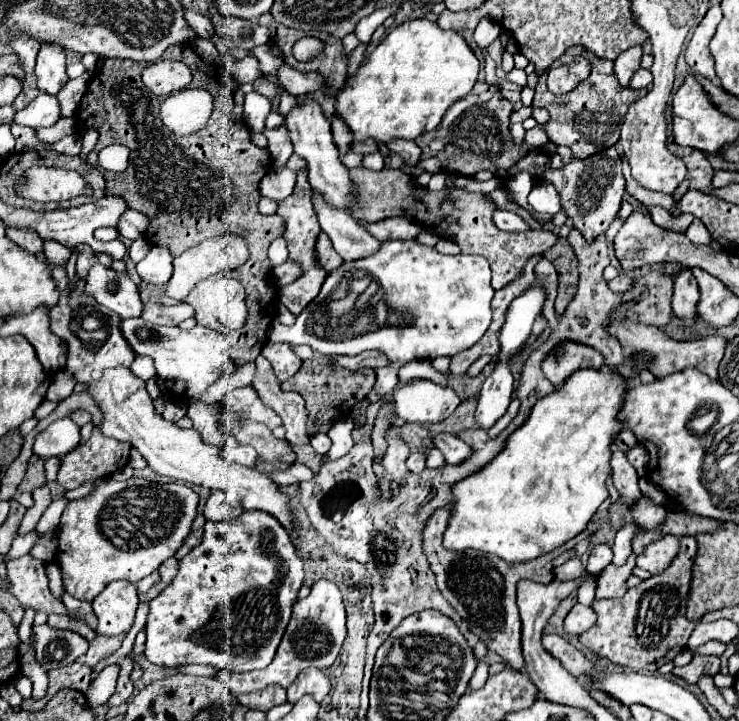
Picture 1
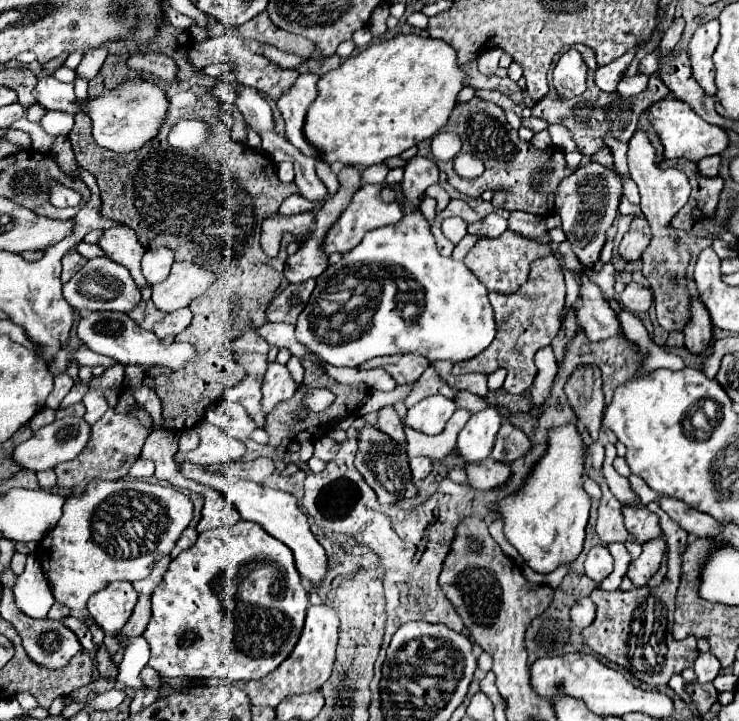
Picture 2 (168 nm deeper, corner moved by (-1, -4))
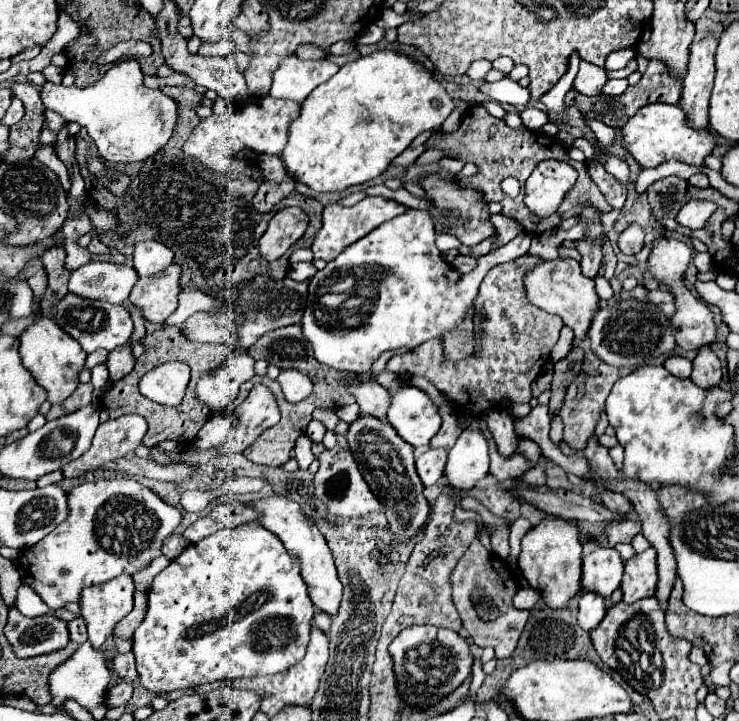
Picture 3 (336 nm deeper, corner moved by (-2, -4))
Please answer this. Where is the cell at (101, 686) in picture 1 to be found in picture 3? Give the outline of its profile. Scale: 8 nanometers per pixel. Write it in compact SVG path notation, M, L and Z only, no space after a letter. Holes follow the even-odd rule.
M119 575L103 585L87 587L81 593L81 617L87 623L89 641L93 647L101 647L113 627L129 615L133 609L133 591L135 587L131 575Z

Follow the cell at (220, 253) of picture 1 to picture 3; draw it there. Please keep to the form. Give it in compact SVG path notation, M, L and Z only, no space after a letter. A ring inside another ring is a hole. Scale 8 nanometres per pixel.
M169 265L163 273L153 277L139 277L135 289L129 293L129 303L133 303L145 321L163 325L165 319L177 309L181 269Z

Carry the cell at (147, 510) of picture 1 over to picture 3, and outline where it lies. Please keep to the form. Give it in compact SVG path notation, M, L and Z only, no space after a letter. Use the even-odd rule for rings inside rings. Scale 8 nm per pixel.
M95 479L81 483L69 491L69 517L57 525L53 533L41 539L31 549L25 549L19 557L21 565L21 583L29 585L39 597L47 603L49 609L59 609L65 603L77 603L79 593L85 587L93 587L105 583L121 573L133 575L145 569L155 557L161 555L161 545L167 535L175 531L181 523L181 511L161 501L151 489L133 481L133 479Z

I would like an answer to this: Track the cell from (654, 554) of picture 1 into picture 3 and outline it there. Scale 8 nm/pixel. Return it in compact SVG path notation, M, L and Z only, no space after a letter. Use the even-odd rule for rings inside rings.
M653 547L635 555L625 563L625 575L621 583L623 601L635 603L655 595L657 585L657 553Z

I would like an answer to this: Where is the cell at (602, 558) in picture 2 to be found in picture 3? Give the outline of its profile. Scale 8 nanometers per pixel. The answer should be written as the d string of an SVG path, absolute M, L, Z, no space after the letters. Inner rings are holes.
M595 549L583 559L583 587L609 599L621 585L623 561L615 549Z

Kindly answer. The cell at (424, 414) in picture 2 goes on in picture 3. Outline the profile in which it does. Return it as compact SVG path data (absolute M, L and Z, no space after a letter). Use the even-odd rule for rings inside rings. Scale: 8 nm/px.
M405 385L391 395L387 421L413 447L427 447L441 427L441 417L433 401L413 385Z

